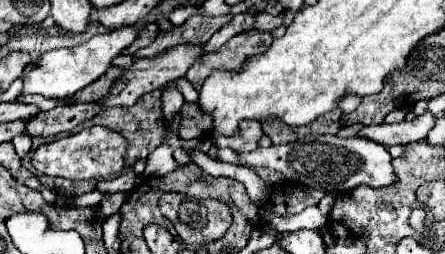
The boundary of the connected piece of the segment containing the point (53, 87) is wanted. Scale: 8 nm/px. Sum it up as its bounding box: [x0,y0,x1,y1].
[23,26,141,97]

